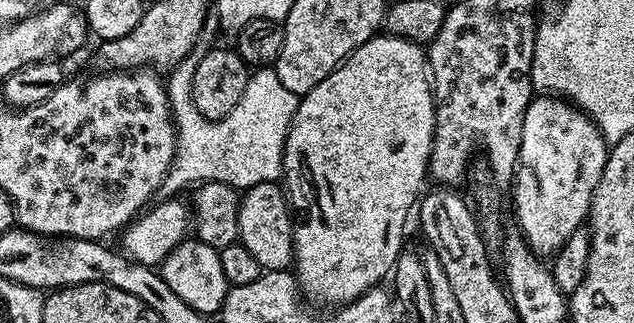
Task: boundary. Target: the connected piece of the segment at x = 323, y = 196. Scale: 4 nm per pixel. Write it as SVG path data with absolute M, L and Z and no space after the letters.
M376 35L368 43L350 54L342 64L338 65L312 91L301 94L298 110L290 124L284 147L281 180L284 182L284 192L292 210L294 220L294 260L293 272L298 279L301 296L307 302L315 301L326 307L341 307L350 301L355 301L360 295L375 288L382 276L393 270L398 254L403 252L402 236L406 233L406 216L411 216L420 194L422 184L427 184L430 167L430 148L434 138L434 90L428 68L428 53L423 46L403 37Z

